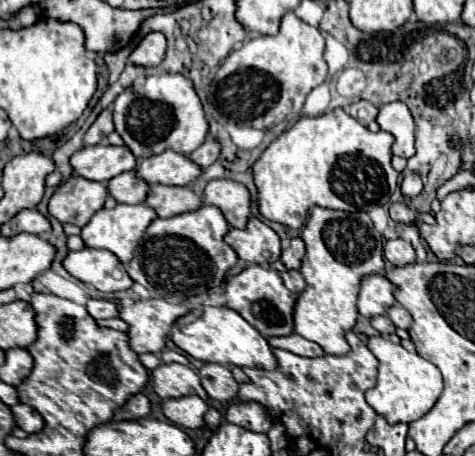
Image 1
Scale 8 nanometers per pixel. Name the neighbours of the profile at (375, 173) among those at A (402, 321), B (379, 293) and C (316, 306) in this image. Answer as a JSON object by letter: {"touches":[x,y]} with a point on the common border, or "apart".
{"A":"apart","B":"apart","C":{"touches":[330,209]}}

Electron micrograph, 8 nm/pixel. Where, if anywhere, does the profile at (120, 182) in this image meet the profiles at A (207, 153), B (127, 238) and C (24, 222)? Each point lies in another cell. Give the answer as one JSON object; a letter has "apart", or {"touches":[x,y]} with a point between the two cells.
{"A":"apart","B":{"touches":[131,203]},"C":"apart"}

